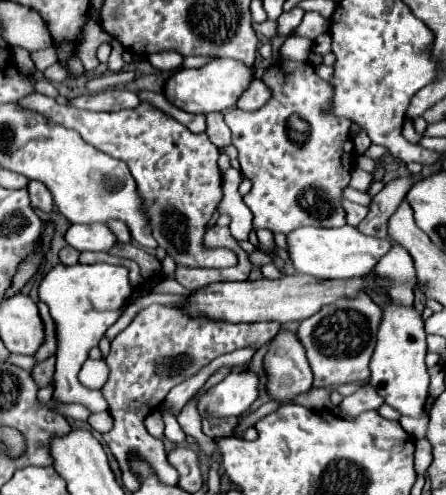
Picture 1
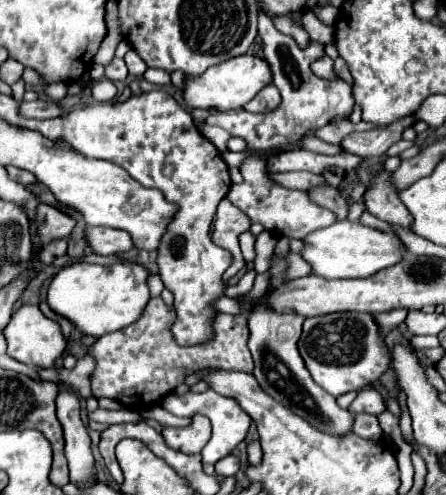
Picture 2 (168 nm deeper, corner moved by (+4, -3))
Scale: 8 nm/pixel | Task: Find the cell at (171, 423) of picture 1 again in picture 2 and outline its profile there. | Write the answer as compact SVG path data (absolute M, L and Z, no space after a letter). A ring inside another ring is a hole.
M206 390L202 394L194 394L194 392L186 392L182 396L178 394L168 394L168 398L162 400L162 408L168 410L174 416L182 416L182 418L190 418L192 414L204 414L210 418L212 422L212 442L208 442L202 450L202 462L218 462L220 458L228 456L248 434L250 428L250 418L248 414L232 400L232 398L224 398L214 390Z

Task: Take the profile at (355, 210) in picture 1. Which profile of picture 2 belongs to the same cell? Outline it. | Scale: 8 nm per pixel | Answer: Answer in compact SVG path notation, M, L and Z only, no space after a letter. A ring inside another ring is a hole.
M322 184L322 186L316 186L316 188L306 190L306 194L308 194L308 198L310 198L314 204L320 204L322 208L332 210L332 212L338 216L338 220L344 220L344 218L346 218L348 204L346 204L346 200L340 196L338 188L328 186L328 184Z

